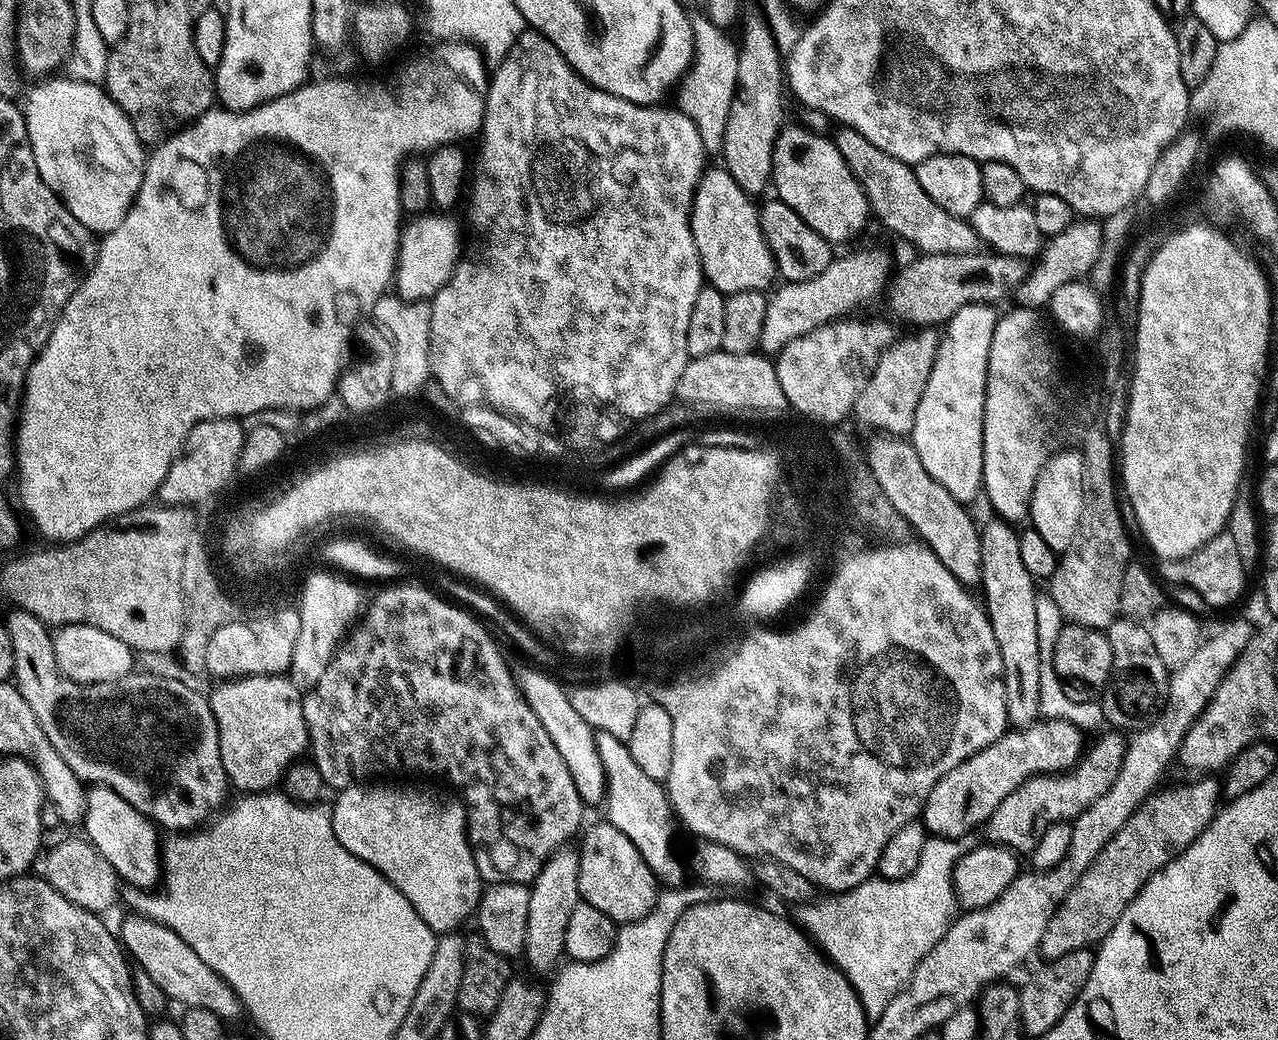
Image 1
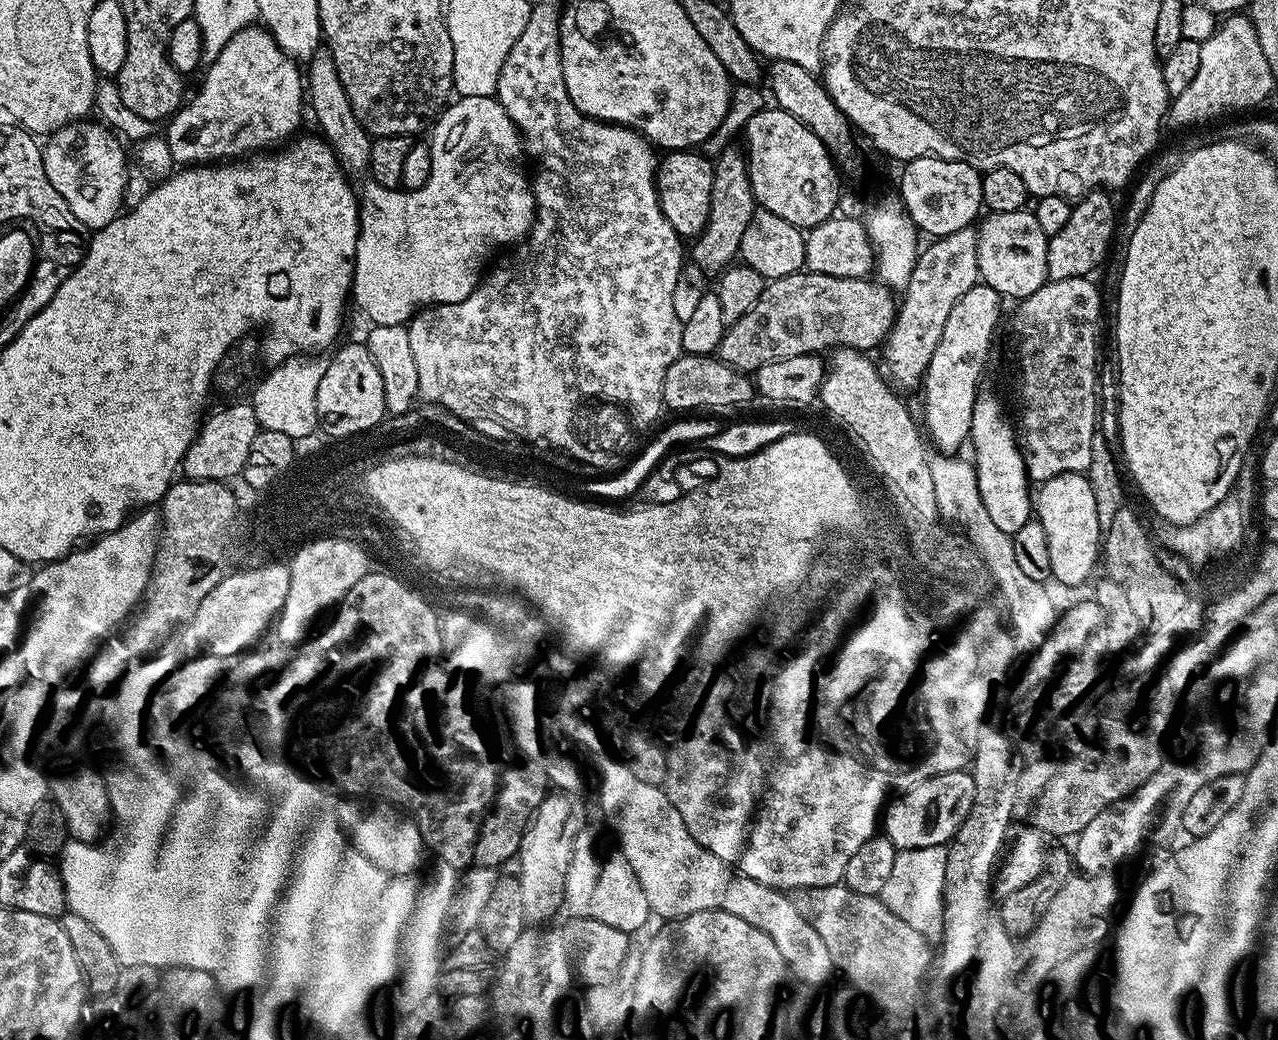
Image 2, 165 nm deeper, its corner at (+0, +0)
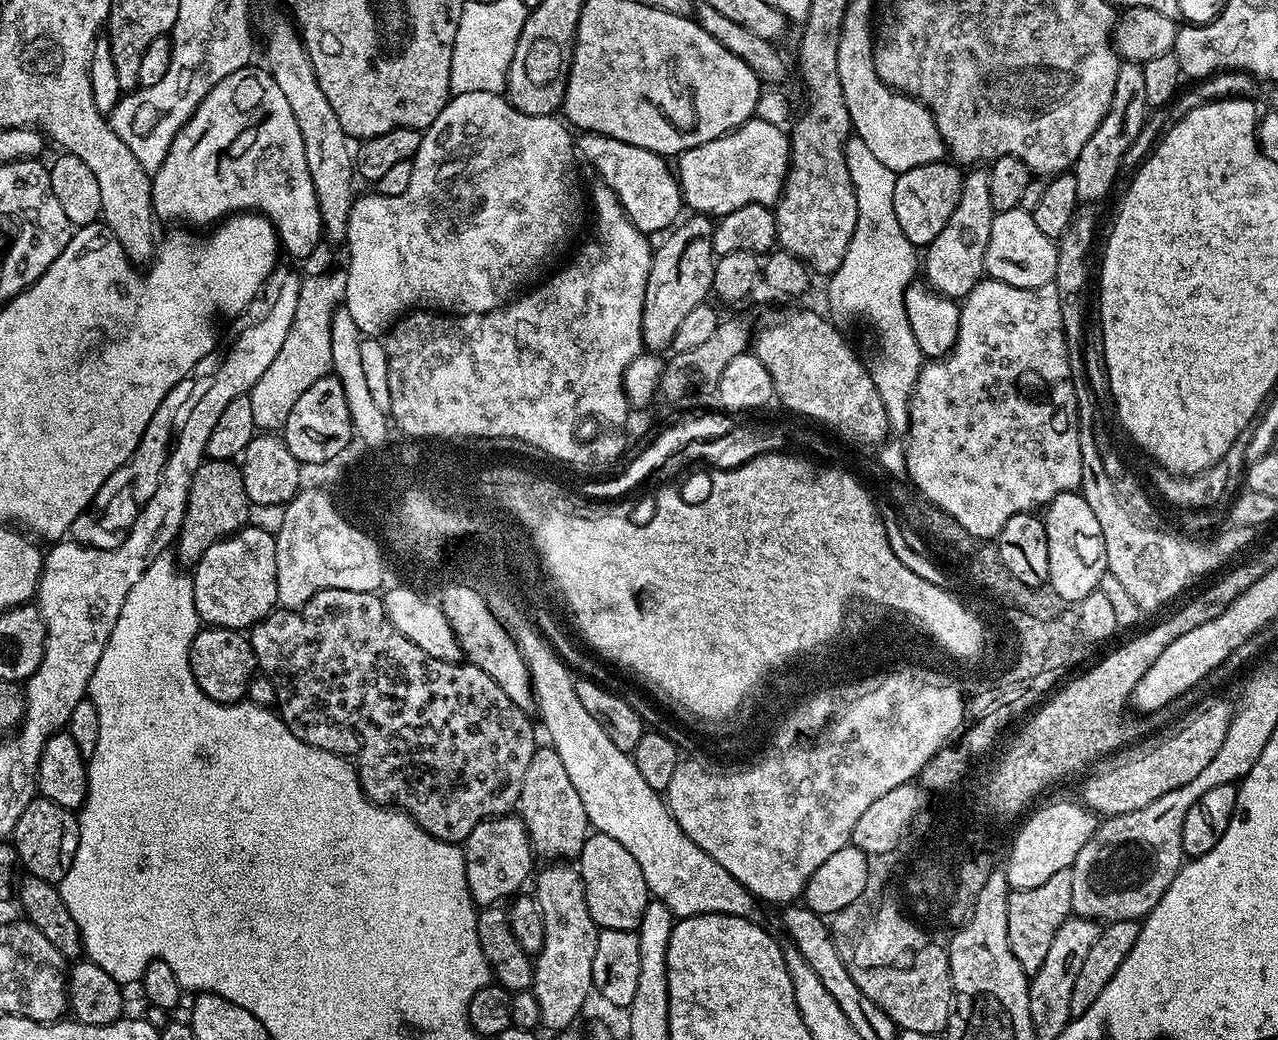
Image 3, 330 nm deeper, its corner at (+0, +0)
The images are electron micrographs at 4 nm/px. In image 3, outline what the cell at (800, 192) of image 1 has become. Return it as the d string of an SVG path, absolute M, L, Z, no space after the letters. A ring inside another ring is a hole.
M753 118L724 136L681 152L674 171L685 205L692 207L693 213L719 218L741 206L775 205L784 189L791 157L789 133L781 125Z

